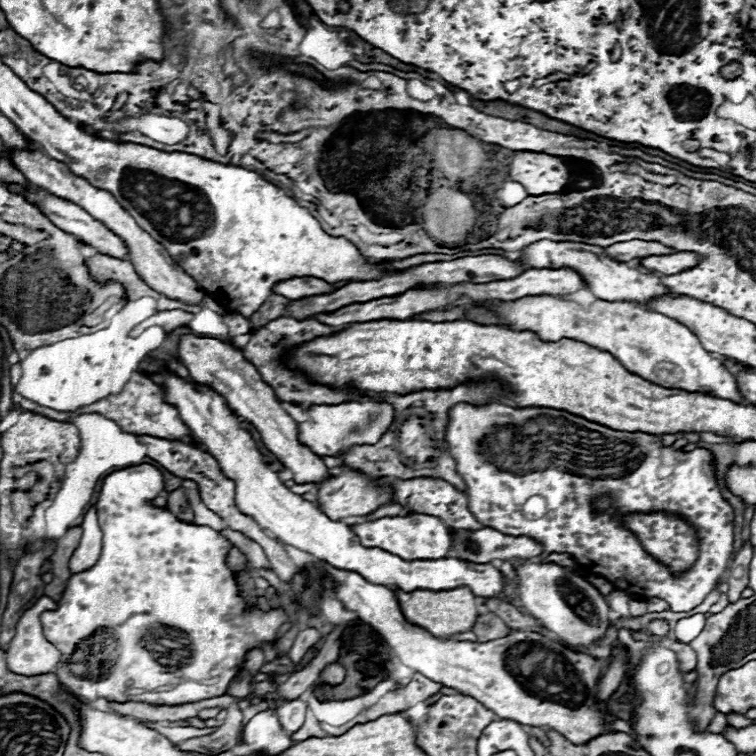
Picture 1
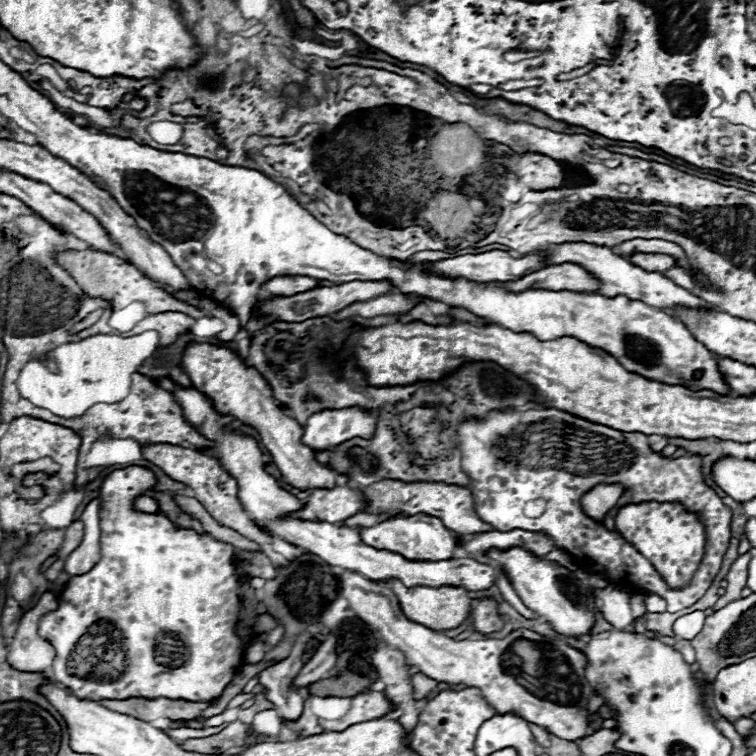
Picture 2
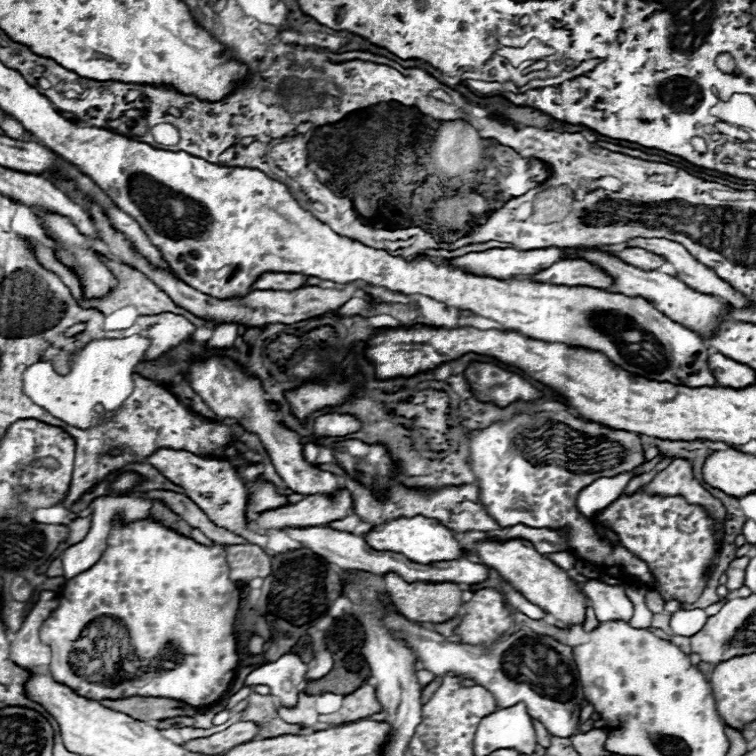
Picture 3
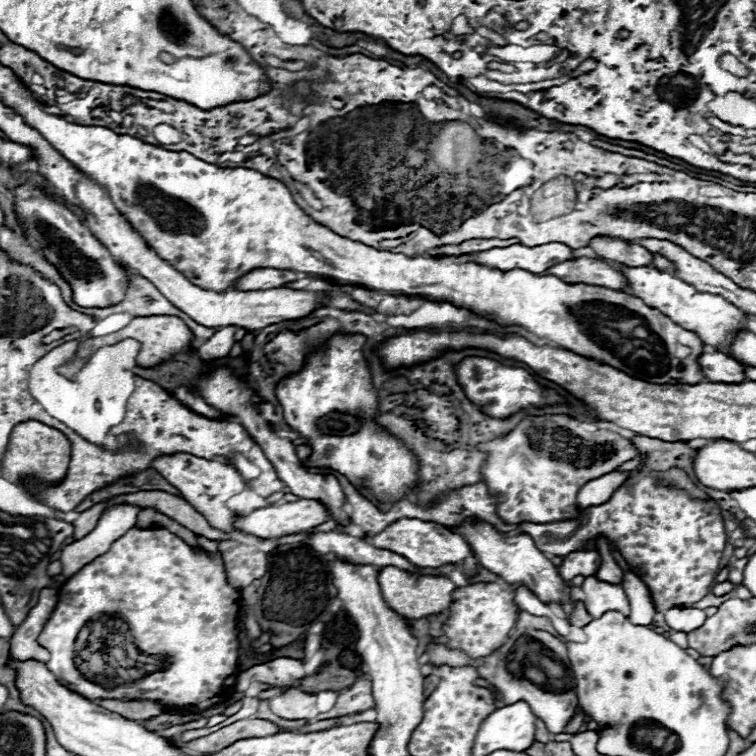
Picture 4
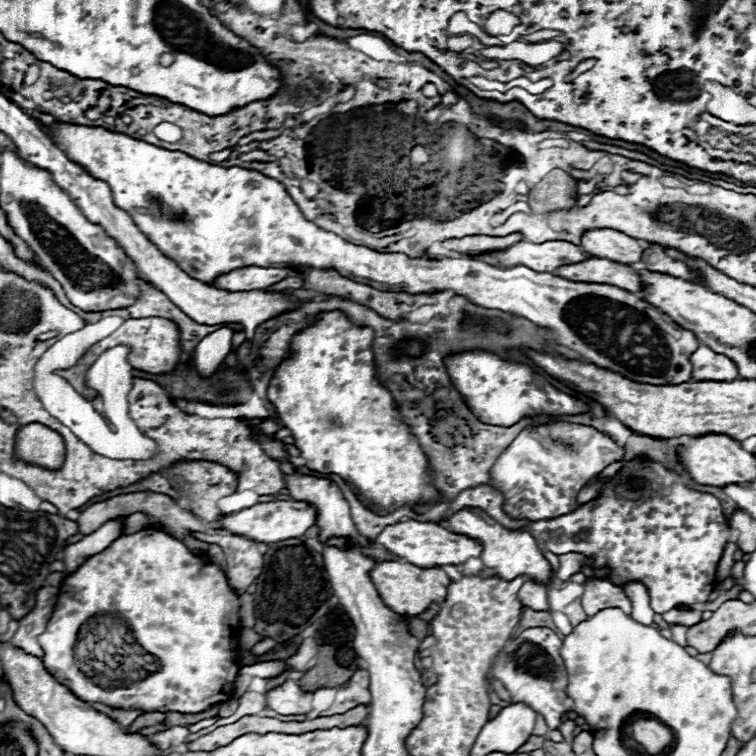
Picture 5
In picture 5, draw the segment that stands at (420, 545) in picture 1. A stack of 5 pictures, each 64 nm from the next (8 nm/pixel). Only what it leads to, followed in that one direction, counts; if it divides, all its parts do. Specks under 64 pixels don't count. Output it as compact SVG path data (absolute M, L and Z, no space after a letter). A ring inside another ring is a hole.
M404 520L396 522L392 526L386 526L376 538L374 544L382 544L388 552L394 556L400 556L408 560L410 564L416 564L420 568L434 568L434 566L446 566L446 564L462 564L472 556L480 556L480 544L464 534L454 534L440 524L434 522L418 522L418 520Z

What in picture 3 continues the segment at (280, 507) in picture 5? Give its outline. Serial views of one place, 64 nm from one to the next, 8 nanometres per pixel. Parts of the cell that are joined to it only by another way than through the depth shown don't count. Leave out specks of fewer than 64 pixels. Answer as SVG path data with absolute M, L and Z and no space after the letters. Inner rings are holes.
M340 488L334 496L310 494L304 500L260 514L254 524L260 528L292 528L292 526L320 526L334 520L342 520L352 510L352 496L346 488Z

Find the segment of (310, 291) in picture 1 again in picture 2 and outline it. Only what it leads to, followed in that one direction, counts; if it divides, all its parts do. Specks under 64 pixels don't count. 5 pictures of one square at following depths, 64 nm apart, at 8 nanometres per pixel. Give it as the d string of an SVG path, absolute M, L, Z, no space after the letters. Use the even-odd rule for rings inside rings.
M278 276L268 280L262 286L262 294L278 294L278 296L294 296L298 292L308 292L320 286L320 280L310 276Z

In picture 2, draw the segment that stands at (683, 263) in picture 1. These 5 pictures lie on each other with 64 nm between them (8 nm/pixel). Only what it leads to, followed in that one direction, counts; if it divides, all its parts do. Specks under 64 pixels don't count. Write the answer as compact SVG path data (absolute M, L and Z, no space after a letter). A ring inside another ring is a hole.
M634 254L630 262L646 268L646 272L666 272L676 266L676 260L666 254Z

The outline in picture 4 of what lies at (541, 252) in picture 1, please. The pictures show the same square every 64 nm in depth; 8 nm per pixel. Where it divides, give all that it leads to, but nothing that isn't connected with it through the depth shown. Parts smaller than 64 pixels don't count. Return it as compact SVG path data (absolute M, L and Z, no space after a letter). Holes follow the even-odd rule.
M616 264L616 268L628 280L626 292L646 300L646 304L650 304L652 308L658 308L660 312L666 312L666 316L670 316L670 320L674 320L676 324L682 324L682 328L690 328L692 332L698 332L700 340L704 344L716 348L716 350L728 352L728 346L732 344L736 332L746 328L744 312L740 308L736 308L734 304L730 304L728 300L724 300L722 296L718 296L718 294L698 292L694 286L682 282L680 278L670 276L666 272L660 272L658 268L652 268L652 266L630 268L630 266L624 266L624 264Z

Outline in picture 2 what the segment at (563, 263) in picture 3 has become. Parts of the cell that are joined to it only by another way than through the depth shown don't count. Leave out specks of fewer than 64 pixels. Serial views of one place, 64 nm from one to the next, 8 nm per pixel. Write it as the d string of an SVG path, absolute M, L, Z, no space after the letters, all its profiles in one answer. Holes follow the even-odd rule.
M558 264L546 266L542 270L530 272L518 280L504 284L512 292L522 292L530 288L546 288L546 290L570 290L570 292L594 292L598 282L578 264Z

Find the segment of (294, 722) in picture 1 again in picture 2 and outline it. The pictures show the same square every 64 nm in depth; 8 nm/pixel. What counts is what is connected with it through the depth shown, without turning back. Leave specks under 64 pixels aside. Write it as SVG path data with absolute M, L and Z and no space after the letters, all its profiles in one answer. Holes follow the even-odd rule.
M309 633L300 635L286 658L258 674L260 684L268 690L266 698L276 706L282 718L286 720L298 720L304 710L304 700L300 690L292 690L294 676L302 670L301 660L307 642L312 638Z

